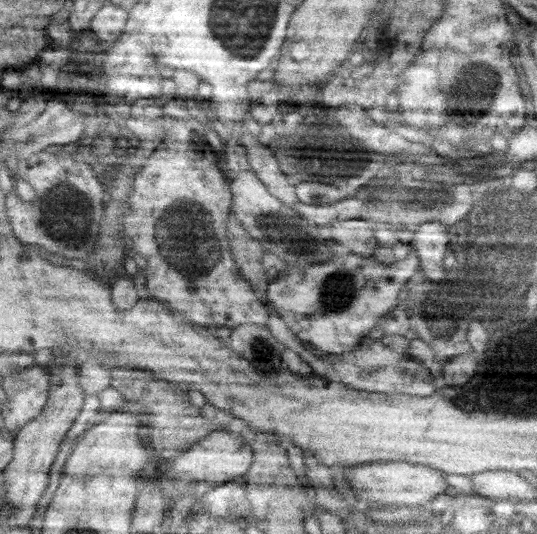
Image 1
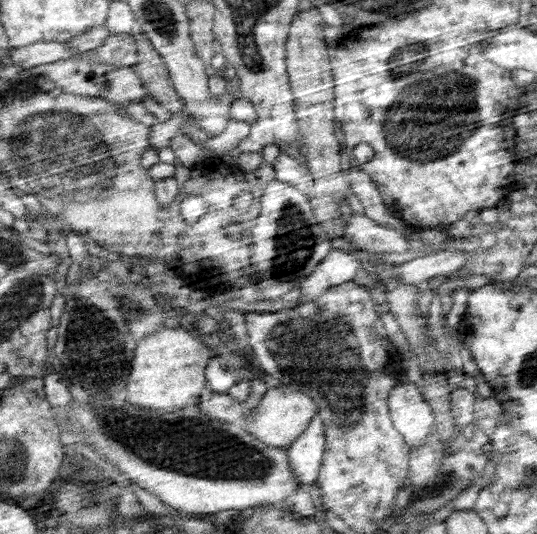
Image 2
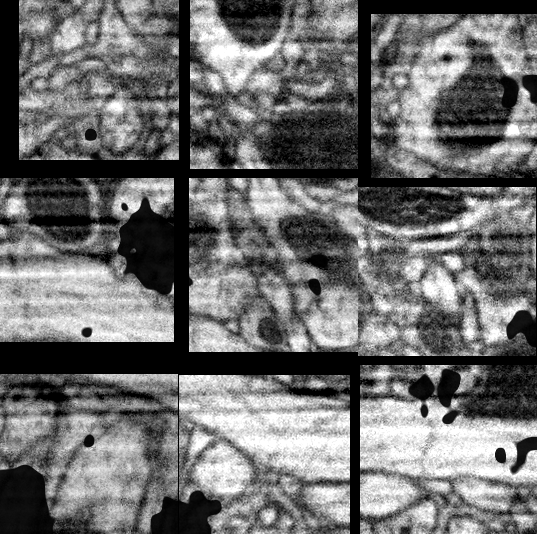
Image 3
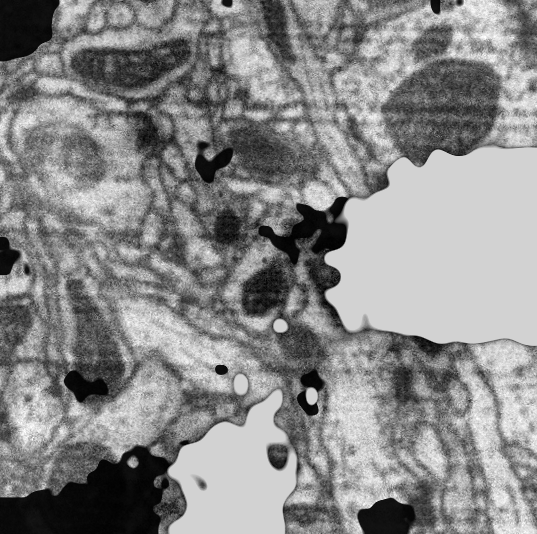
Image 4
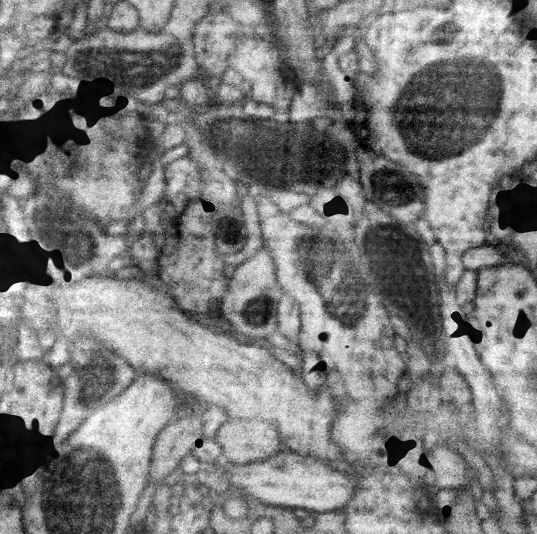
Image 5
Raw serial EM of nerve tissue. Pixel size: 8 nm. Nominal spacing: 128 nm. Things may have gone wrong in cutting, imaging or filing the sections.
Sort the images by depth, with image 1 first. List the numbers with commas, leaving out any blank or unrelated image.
1, 3, 5, 4, 2

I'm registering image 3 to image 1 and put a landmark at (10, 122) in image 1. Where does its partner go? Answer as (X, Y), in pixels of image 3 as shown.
(28, 103)

